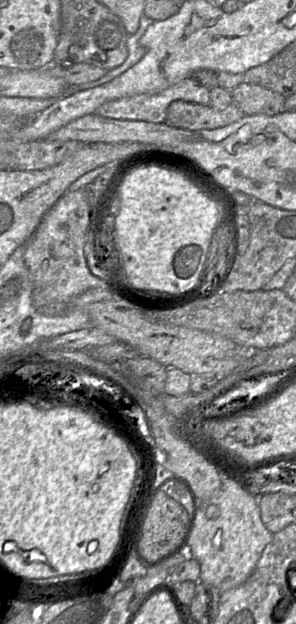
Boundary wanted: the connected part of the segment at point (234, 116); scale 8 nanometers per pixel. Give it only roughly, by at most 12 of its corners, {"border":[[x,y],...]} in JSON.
{"border":[[177,100],[164,123],[191,131],[214,130],[242,117],[224,110]]}

